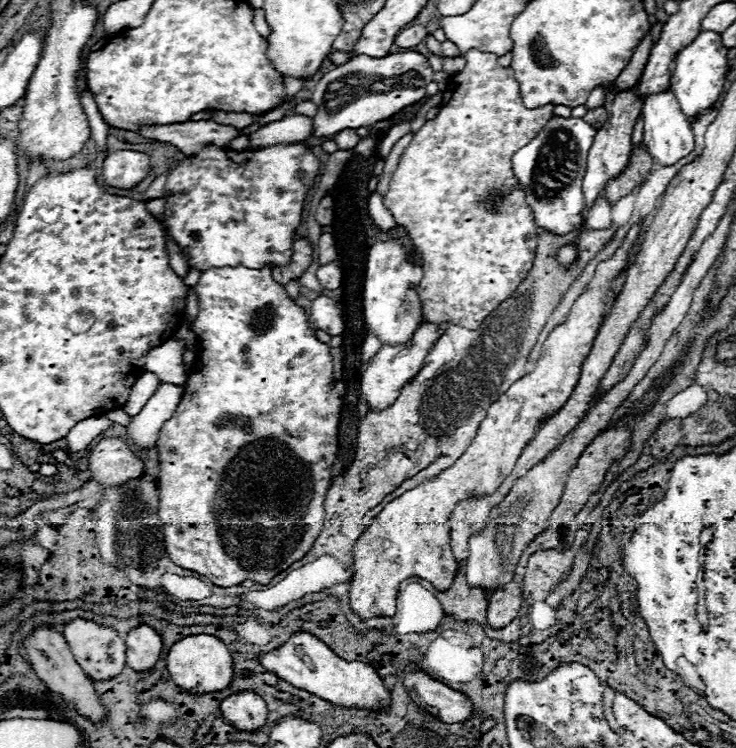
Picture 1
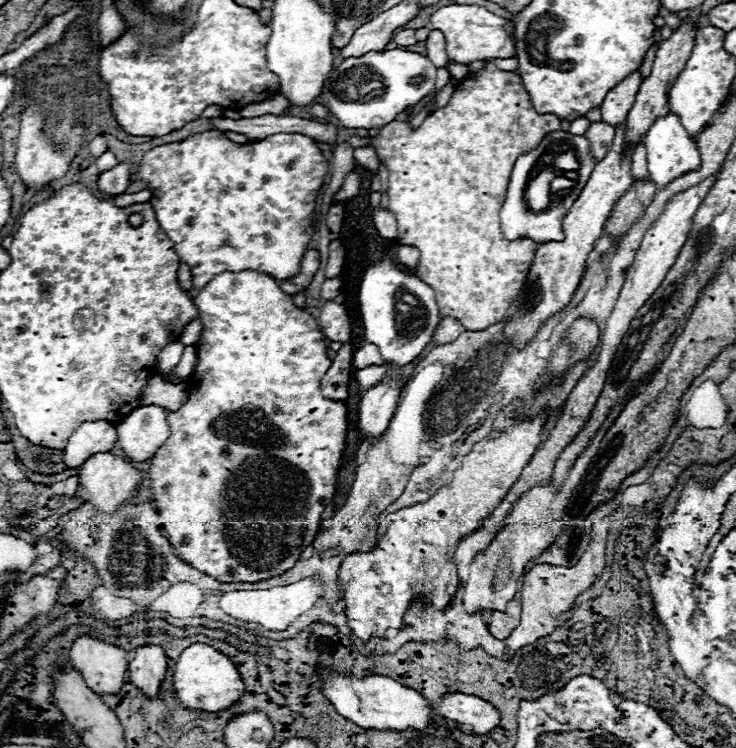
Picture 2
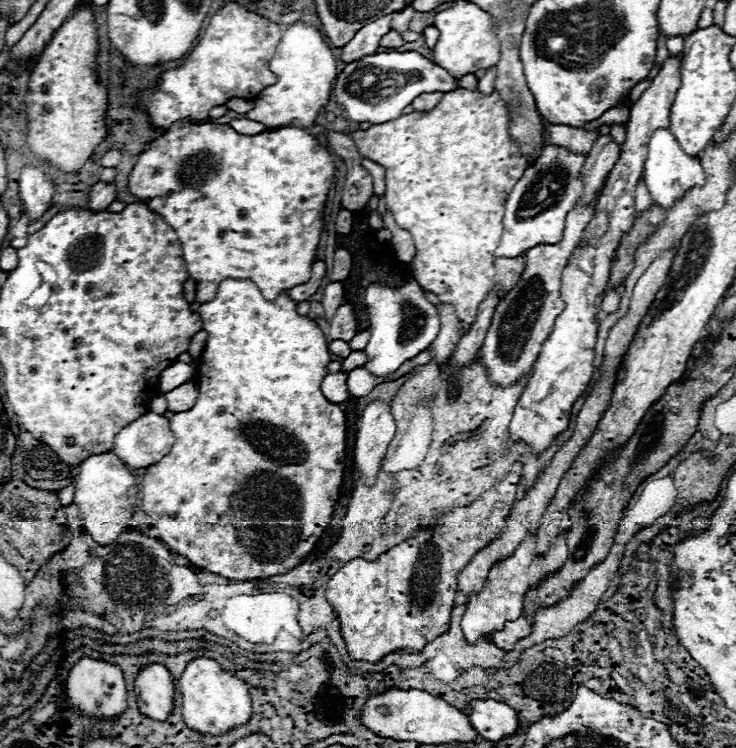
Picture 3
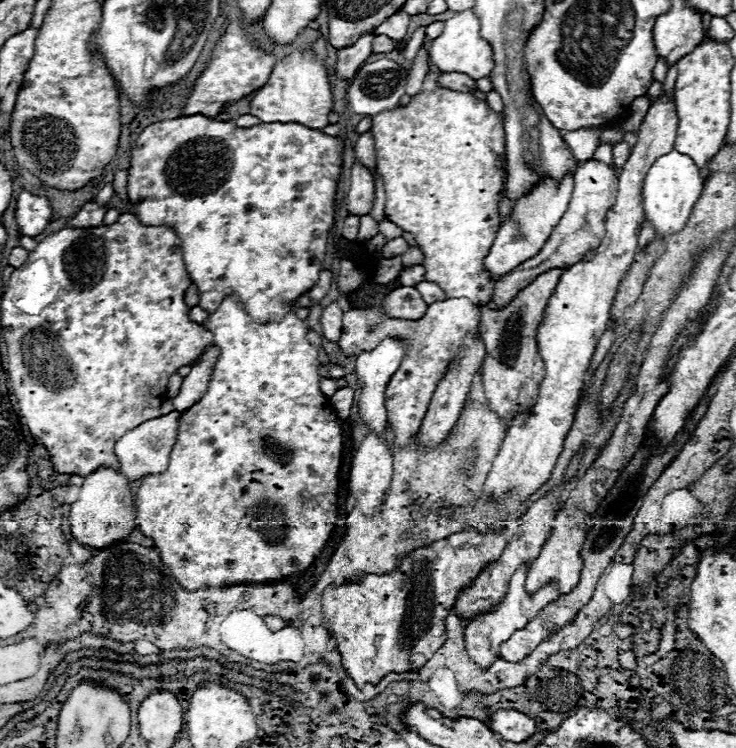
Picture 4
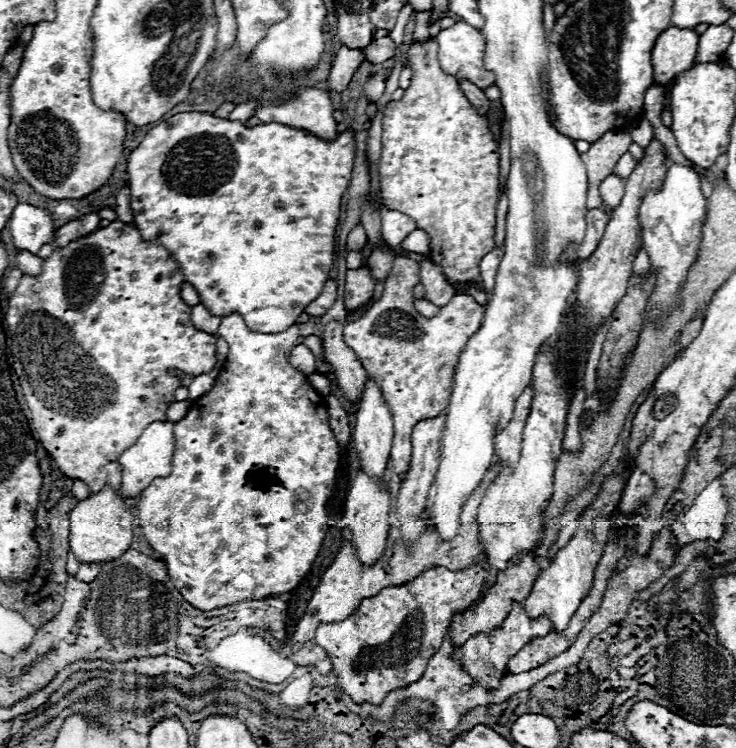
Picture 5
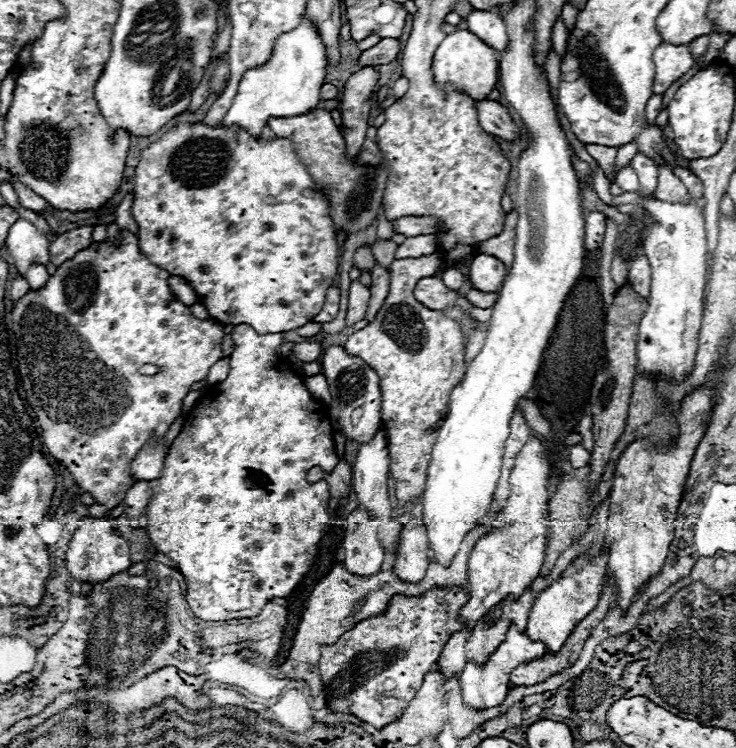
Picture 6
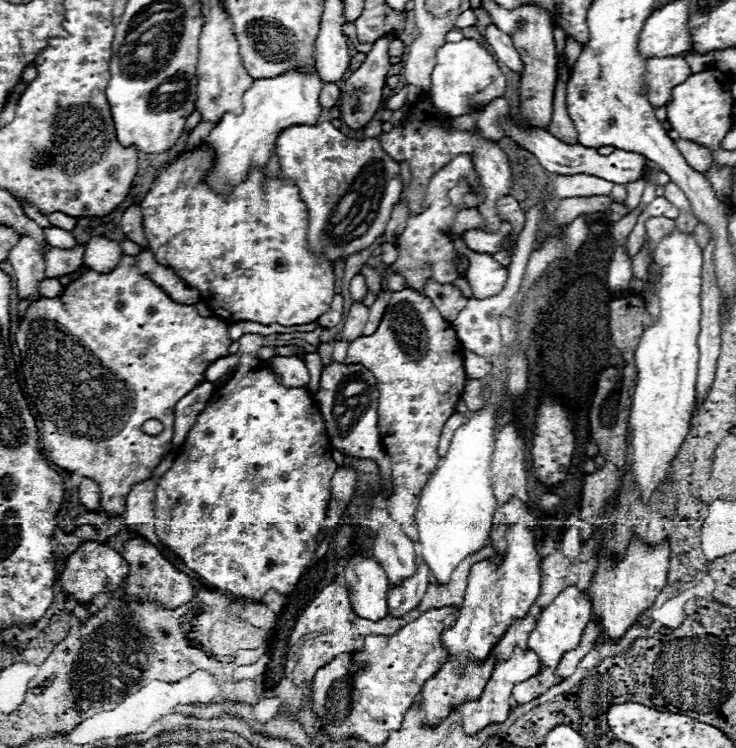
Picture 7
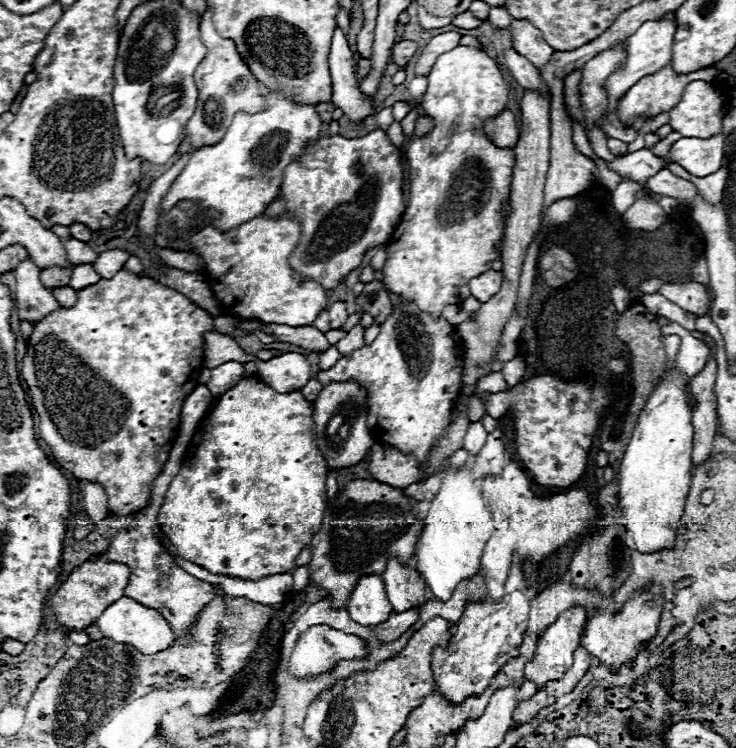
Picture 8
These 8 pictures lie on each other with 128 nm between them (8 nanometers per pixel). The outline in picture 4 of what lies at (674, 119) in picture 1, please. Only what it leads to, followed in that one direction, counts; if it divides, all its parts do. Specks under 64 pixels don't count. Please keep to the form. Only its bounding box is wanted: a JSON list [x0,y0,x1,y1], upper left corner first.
[642,150,704,240]

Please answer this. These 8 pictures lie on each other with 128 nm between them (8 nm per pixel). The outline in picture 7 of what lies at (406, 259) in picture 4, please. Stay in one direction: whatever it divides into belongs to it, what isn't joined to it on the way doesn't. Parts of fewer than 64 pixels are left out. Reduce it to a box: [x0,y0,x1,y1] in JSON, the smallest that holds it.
[346,288,466,538]

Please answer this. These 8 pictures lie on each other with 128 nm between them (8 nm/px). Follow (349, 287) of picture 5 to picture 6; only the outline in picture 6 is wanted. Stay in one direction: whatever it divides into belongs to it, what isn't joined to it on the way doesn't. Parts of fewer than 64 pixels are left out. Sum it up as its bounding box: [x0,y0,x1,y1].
[346,282,370,326]

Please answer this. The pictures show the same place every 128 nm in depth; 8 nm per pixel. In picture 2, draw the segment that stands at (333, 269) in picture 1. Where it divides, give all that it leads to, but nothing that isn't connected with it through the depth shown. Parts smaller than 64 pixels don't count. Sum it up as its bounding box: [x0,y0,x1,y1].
[322,278,342,302]

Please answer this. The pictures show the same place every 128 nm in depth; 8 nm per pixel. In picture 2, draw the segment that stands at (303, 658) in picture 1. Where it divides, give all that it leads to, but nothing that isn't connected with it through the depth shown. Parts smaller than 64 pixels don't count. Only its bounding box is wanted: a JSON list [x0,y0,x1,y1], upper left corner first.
[324,676,434,732]

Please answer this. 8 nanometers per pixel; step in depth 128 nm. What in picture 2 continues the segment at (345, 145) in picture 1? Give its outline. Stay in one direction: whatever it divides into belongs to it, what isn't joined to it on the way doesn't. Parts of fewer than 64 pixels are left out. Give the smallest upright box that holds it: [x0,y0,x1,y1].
[348,60,560,330]

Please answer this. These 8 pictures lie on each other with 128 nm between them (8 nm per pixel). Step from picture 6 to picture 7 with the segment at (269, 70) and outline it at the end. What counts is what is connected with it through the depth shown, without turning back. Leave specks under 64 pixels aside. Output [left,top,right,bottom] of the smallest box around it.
[206,72,324,194]

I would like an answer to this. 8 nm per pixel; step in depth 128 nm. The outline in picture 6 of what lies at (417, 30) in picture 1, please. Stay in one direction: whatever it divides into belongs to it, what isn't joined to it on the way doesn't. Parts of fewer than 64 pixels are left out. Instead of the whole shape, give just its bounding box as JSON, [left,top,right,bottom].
[358,38,400,66]

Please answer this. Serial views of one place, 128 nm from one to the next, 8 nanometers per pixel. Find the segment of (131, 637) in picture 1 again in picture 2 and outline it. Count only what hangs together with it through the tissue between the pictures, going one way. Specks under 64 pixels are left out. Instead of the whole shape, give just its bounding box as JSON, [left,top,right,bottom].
[128,646,168,698]

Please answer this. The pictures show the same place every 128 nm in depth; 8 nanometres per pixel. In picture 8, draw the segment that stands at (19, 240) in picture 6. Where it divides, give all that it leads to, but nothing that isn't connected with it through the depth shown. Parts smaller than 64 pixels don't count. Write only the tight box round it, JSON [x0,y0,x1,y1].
[14,258,60,322]

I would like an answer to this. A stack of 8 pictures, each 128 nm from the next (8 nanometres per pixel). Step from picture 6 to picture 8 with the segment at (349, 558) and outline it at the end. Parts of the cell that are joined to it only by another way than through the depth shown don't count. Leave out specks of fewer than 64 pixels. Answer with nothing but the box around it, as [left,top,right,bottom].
[346,576,392,626]

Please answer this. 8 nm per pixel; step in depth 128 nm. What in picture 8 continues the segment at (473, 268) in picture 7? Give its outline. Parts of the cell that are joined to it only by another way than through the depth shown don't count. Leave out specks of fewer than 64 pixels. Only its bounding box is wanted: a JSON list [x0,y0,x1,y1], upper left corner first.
[470,270,502,302]

